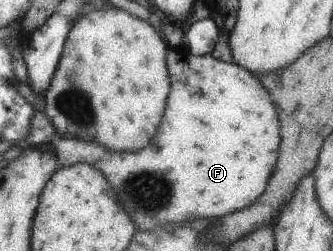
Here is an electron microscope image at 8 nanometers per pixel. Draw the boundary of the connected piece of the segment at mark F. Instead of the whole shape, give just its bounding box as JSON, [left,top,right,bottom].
[45,48,277,231]

